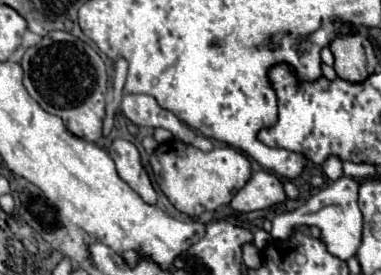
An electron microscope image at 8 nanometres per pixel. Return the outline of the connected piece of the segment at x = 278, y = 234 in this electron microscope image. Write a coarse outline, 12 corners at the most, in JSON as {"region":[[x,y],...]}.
{"region":[[342,175],[298,211],[272,219],[286,241],[318,227],[328,251],[350,259],[360,247],[358,181]]}

